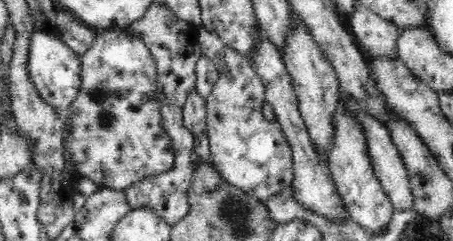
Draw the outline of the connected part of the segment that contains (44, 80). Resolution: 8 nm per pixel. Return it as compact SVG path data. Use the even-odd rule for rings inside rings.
M36 30L28 47L28 70L39 95L57 112L66 109L77 97L81 85L81 55L70 50L58 37Z

